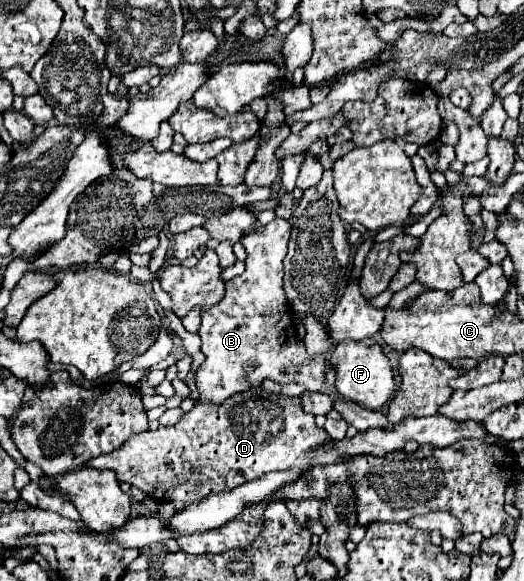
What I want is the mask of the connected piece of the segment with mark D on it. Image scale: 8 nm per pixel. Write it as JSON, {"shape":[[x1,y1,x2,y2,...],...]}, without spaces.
{"shape":[[246,390,230,396,220,406,208,406,208,402,196,402,190,412,176,426,160,426,156,432,144,432,128,438,120,450,114,450,108,456,94,458,86,466,96,470,114,470,118,482,128,482,130,486,140,488,150,498,158,502,172,502,176,510,192,502,200,502,206,494,232,490,244,482,264,476,268,470,288,470,296,460,296,454,320,448,330,442,330,436,316,426,314,416,306,414,300,406,300,398,288,398,274,392]]}

